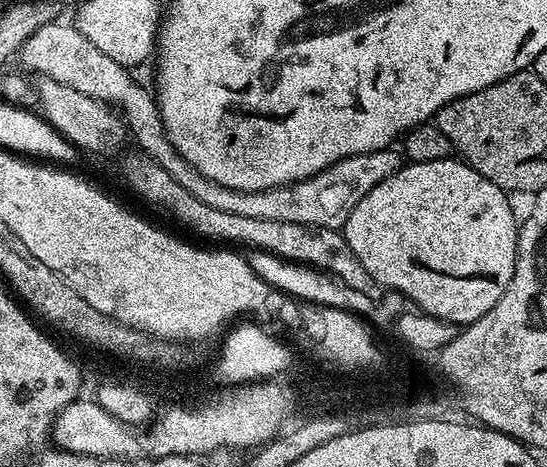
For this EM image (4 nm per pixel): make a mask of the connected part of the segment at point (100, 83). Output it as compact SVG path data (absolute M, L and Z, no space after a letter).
M53 22L42 26L42 30L36 30L34 34L30 34L30 38L26 38L26 42L20 47L18 60L30 71L36 72L37 77L48 76L104 105L115 106L127 125L131 139L136 139L136 146L143 155L158 162L158 166L162 166L162 170L166 170L166 174L170 174L170 178L174 178L178 186L186 186L186 190L190 190L194 198L206 202L206 206L214 206L214 210L226 210L226 214L340 230L350 218L354 206L358 206L358 202L362 202L362 198L366 198L366 194L370 194L370 190L374 190L378 182L386 182L386 178L393 176L402 166L401 153L395 147L383 148L370 154L342 158L334 162L334 166L305 180L299 180L296 184L283 184L281 188L267 188L257 192L234 190L206 178L194 166L190 166L190 162L186 162L182 154L178 154L174 142L170 142L166 134L155 95L149 89L147 92L132 77L133 73L129 69L114 62L109 55L102 54L94 42L90 42L85 34L79 32L75 23Z

